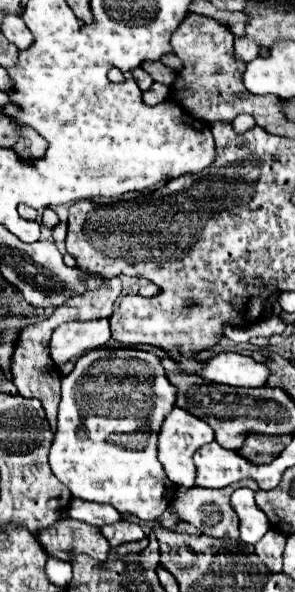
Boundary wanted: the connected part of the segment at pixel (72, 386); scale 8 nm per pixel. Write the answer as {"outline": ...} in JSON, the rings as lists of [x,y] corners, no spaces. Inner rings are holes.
{"outline":[[[108,320],[90,322],[66,322],[58,326],[50,340],[50,356],[56,366],[76,360],[74,370],[62,378],[62,400],[58,406],[58,432],[50,448],[50,466],[56,478],[70,488],[72,496],[104,502],[114,506],[118,512],[130,512],[142,520],[156,520],[168,508],[178,492],[178,486],[168,480],[164,466],[158,462],[158,436],[164,418],[176,406],[178,388],[168,380],[162,360],[144,350],[118,348],[118,350],[96,350],[110,340]]]}

